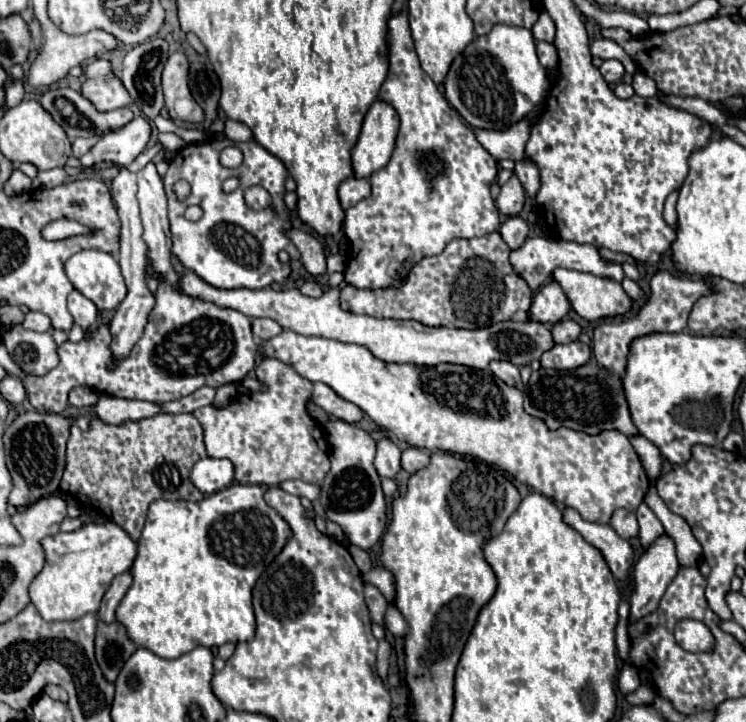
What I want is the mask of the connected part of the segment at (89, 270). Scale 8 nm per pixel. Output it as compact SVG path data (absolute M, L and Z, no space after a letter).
M81 250L77 254L73 254L67 264L65 264L65 272L67 278L71 280L71 284L89 300L93 300L97 304L97 308L101 310L115 310L123 298L127 296L127 286L125 280L121 276L121 268L119 262L115 260L115 256L101 252L101 250Z

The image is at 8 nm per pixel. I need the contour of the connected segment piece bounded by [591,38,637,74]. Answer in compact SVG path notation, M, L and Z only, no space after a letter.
M605 38L595 40L595 42L591 44L591 54L593 54L593 56L599 56L599 58L603 58L603 60L615 58L615 60L619 60L619 62L625 66L625 70L627 70L629 74L635 74L635 72L637 72L637 66L633 64L633 60L629 60L627 52L625 52L617 42L613 42L613 40L605 40Z

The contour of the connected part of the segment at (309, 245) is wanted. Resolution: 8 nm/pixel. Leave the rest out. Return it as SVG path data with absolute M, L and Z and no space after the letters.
M289 228L287 238L291 238L293 244L297 246L297 250L301 252L301 262L307 268L309 274L321 276L321 274L327 272L323 246L321 246L321 242L317 238L313 238L311 234L307 234L303 230L297 230L297 228Z

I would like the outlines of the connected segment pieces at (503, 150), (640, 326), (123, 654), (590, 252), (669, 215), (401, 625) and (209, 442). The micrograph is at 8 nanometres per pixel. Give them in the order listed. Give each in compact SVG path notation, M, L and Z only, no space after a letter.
M535 108L521 124L513 124L513 128L507 128L505 132L481 132L475 130L477 140L481 146L495 158L495 160L513 160L523 162L525 160L525 140L529 140L531 120L539 118L539 108Z
M671 272L655 274L651 280L651 298L645 302L645 306L639 310L639 314L635 318L629 318L629 320L617 322L617 324L605 322L595 330L593 356L595 356L597 364L615 372L617 376L623 376L633 340L637 340L641 336L649 336L649 334L661 334L661 332L665 332L665 334L683 332L685 318L689 316L693 304L701 296L709 296L709 294L713 294L713 288L707 284L705 278L701 280L701 278L691 278L691 276L673 276Z
M97 622L97 638L95 638L95 656L105 672L105 678L115 682L123 664L137 650L135 642L129 638L125 626L121 622Z
M529 238L519 250L511 252L511 264L513 264L515 272L529 284L531 290L539 290L545 282L549 282L549 278L551 278L555 268L587 272L587 274L595 274L595 276L601 276L601 278L613 278L617 282L621 282L625 278L621 264L617 264L613 260L601 258L595 246L591 246L591 244L577 244L577 242L565 242L565 240Z
M675 190L669 198L667 198L667 202L665 202L665 220L671 224L671 226L675 226L675 202L677 202L679 196L679 191Z
M387 604L387 614L385 614L385 628L395 634L395 636L403 636L407 632L407 624L405 618L401 616L401 612L395 608L395 604Z
M266 358L256 366L256 378L267 384L267 392L261 394L241 394L231 400L227 406L203 406L193 412L203 428L203 440L207 454L211 458L229 458L235 466L235 480L241 484L265 484L277 486L285 480L305 480L305 482L321 482L329 472L329 456L327 442L323 436L323 428L307 414L305 404L311 396L313 384L301 378L293 366Z

